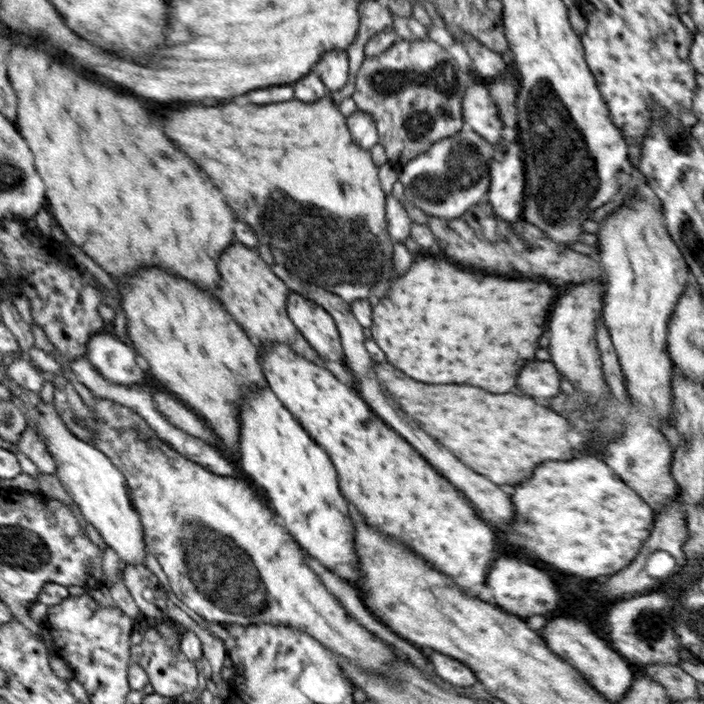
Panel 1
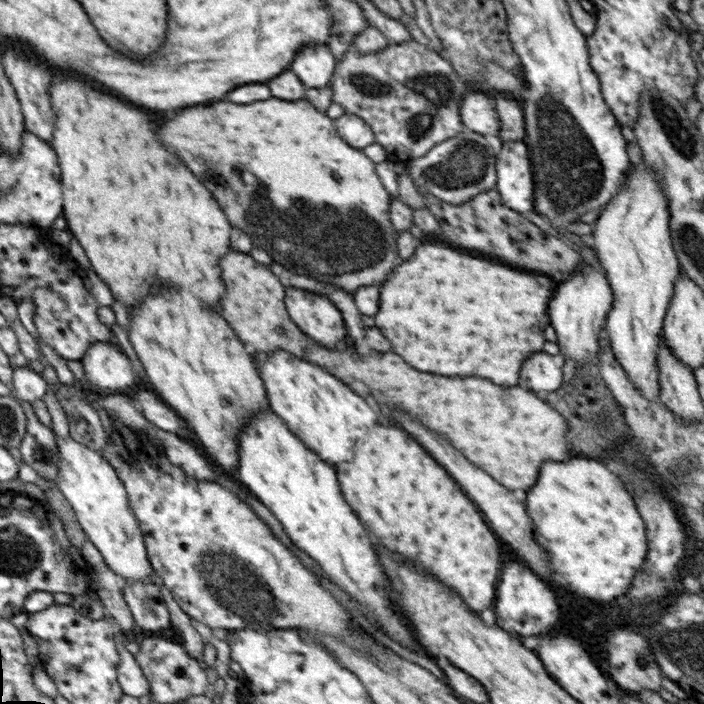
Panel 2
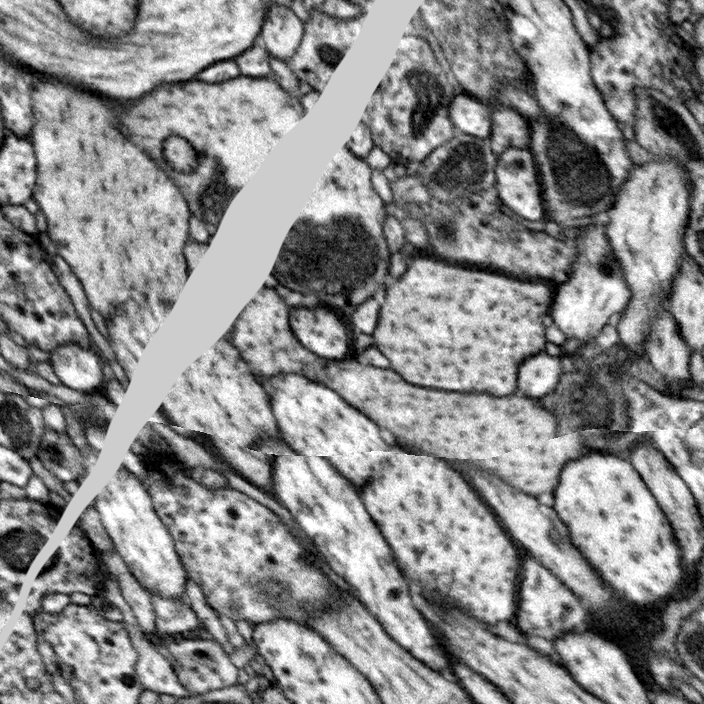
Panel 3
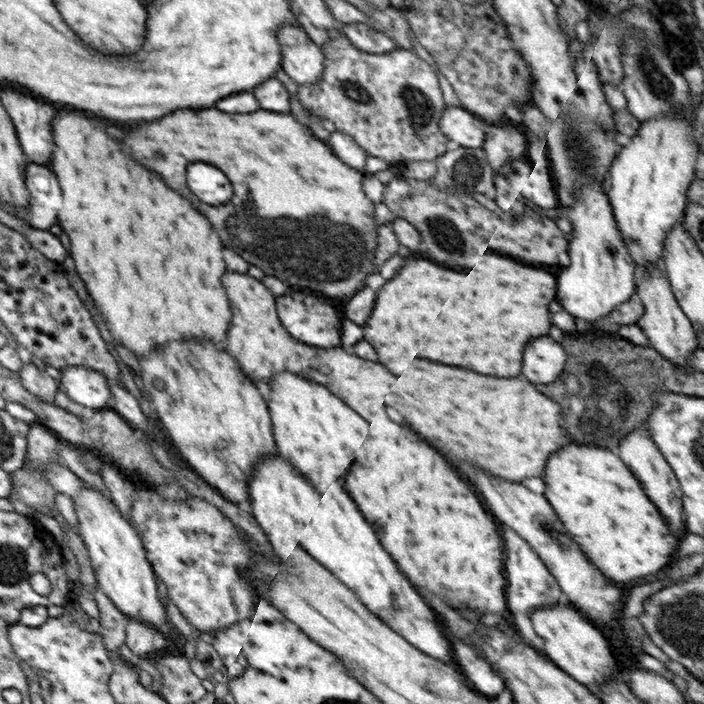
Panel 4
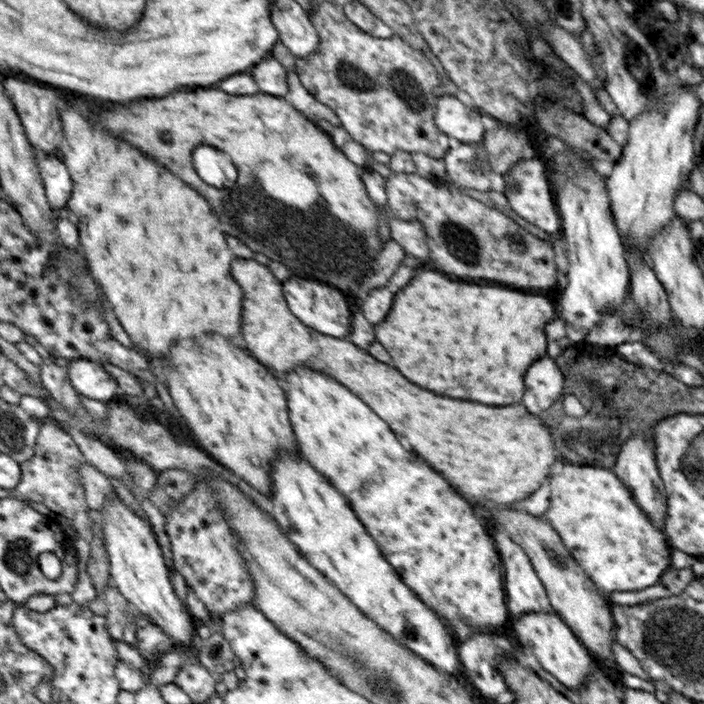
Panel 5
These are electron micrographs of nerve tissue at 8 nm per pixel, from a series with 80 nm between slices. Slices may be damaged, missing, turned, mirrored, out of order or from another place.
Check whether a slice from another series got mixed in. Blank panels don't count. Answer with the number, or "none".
none

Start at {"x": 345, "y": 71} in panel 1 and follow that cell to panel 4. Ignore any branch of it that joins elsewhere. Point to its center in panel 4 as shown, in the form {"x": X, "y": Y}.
{"x": 304, "y": 60}

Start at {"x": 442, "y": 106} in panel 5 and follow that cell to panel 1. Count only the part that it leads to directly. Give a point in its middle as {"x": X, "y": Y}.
{"x": 477, "y": 106}

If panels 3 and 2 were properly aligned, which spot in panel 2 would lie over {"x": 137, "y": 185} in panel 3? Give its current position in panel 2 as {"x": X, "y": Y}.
{"x": 170, "y": 200}

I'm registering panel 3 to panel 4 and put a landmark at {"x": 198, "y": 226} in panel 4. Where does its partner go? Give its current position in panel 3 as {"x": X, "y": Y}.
{"x": 167, "y": 199}

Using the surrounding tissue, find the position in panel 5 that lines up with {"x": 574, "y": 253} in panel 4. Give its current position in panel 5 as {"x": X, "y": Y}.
{"x": 571, "y": 273}

